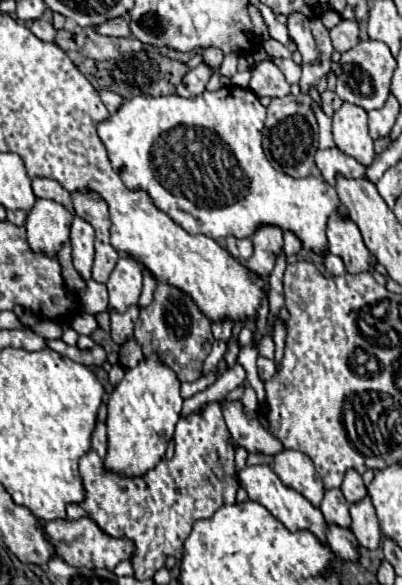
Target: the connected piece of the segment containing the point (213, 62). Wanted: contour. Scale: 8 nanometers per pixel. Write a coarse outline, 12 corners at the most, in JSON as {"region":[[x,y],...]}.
{"region":[[217,48],[203,52],[203,64],[219,70],[223,52]]}

